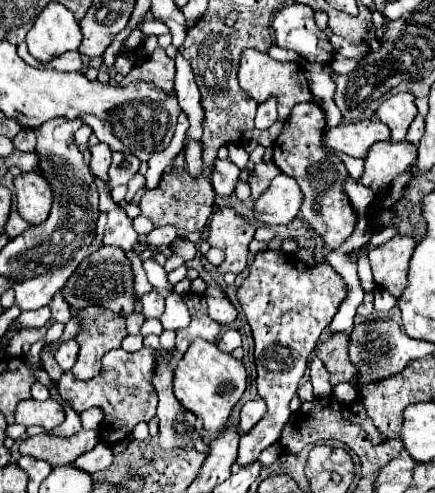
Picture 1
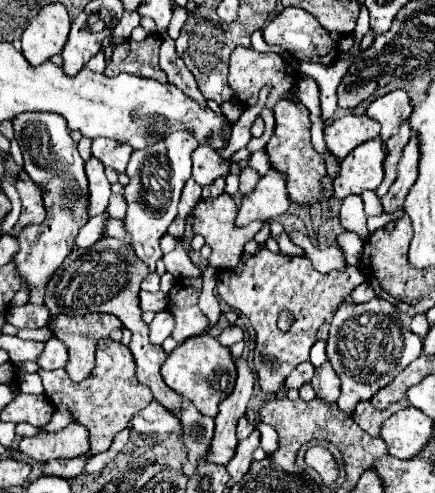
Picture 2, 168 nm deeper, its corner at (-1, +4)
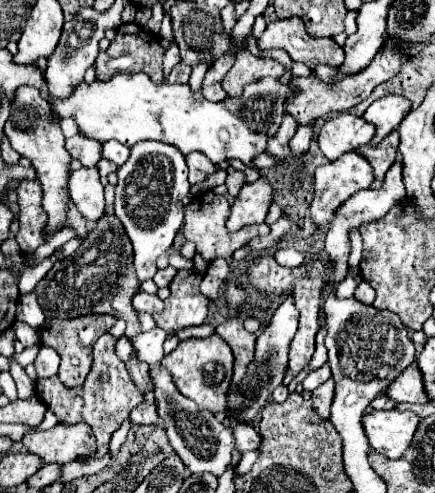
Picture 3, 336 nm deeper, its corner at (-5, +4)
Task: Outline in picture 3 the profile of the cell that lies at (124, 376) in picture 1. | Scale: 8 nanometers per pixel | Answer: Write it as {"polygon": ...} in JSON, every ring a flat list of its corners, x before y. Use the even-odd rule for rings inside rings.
{"polygon":[[102,334,96,340,92,370,90,370,86,382,78,388,66,388,56,376,36,380,36,396,40,396,40,400,44,400,44,404,56,414,58,422,64,422,64,424,86,422,94,428,94,436,98,442,98,450,94,454,96,458,102,458,108,452,110,436,130,416,132,408,144,400,142,392,132,384,132,378,130,378,124,362,120,362,120,358,116,356,114,344,116,344,116,338,112,334]]}

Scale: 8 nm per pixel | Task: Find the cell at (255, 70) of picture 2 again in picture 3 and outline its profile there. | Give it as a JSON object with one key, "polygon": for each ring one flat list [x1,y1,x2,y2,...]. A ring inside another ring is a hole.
{"polygon":[[244,48,244,50,236,52,236,62,224,76,222,88,226,90,228,96,240,96,246,84,260,80,264,76,280,78,282,74,284,74,284,66,278,60,258,58]]}

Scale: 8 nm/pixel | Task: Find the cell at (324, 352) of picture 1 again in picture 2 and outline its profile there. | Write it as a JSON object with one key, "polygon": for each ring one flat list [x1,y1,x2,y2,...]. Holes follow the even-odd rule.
{"polygon":[[328,362,322,364,320,368,316,368,312,386,314,386,316,396,320,396,326,402,336,402,340,396,340,376,336,376,336,372,332,372]]}

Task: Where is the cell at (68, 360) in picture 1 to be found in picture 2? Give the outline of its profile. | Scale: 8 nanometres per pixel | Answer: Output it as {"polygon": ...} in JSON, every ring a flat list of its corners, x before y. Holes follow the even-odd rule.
{"polygon":[[50,338,46,342,46,348,44,348,42,356,38,358,40,368,56,370,56,368,64,368,66,362,68,362,68,350,64,348,64,344,60,344,58,338]]}

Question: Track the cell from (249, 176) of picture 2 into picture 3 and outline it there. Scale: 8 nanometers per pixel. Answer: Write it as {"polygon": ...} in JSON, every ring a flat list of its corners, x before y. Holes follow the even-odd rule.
{"polygon":[[226,168,226,172,228,172,228,176,226,176,228,196,236,198,238,192,240,192,240,188,242,188,242,184,244,184,244,174,238,172,238,170,234,170,234,168]]}

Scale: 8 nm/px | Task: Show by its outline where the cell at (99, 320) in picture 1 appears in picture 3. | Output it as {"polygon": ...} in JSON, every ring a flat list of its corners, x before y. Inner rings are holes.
{"polygon":[[86,314,80,318,72,320,58,320,58,318,48,318,42,328,40,328,40,344,52,346,60,354,60,368,58,368,58,378,64,386,76,388,84,384,90,368,92,368,92,346,94,342,112,328,116,322,114,316,110,314]]}

